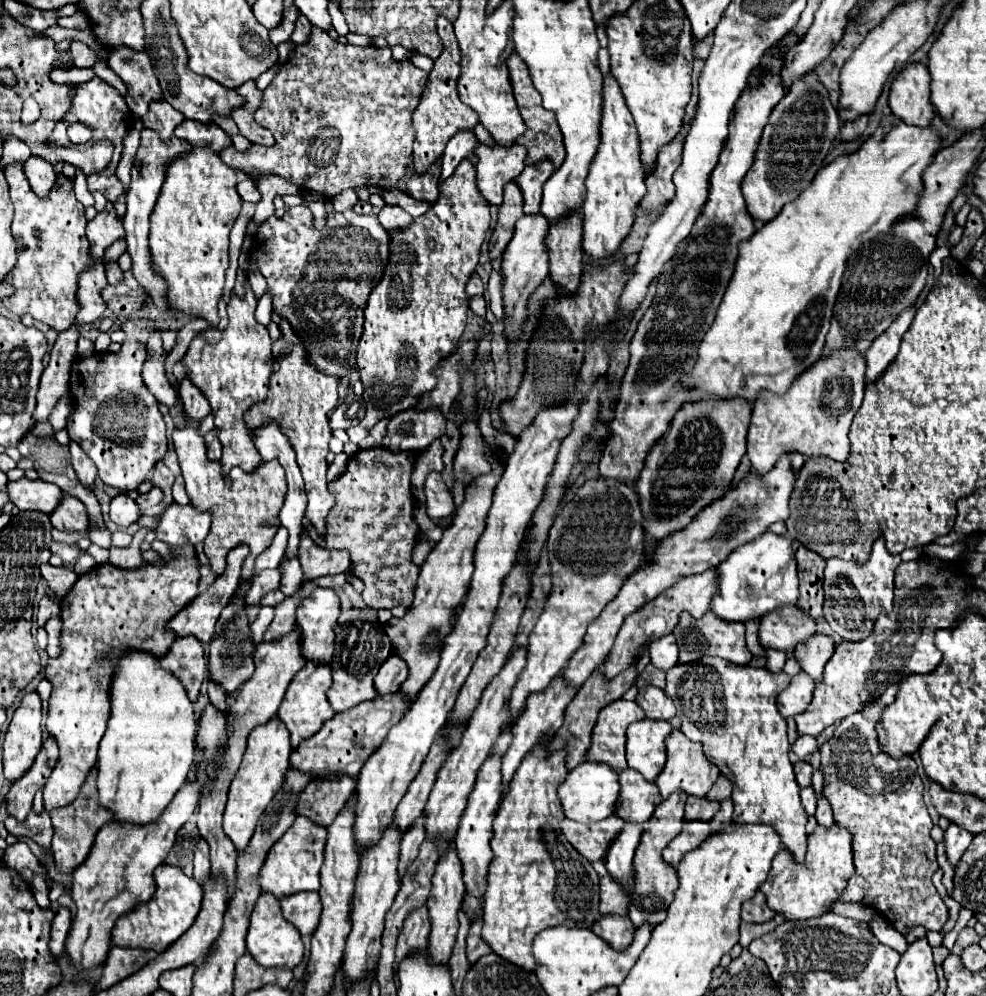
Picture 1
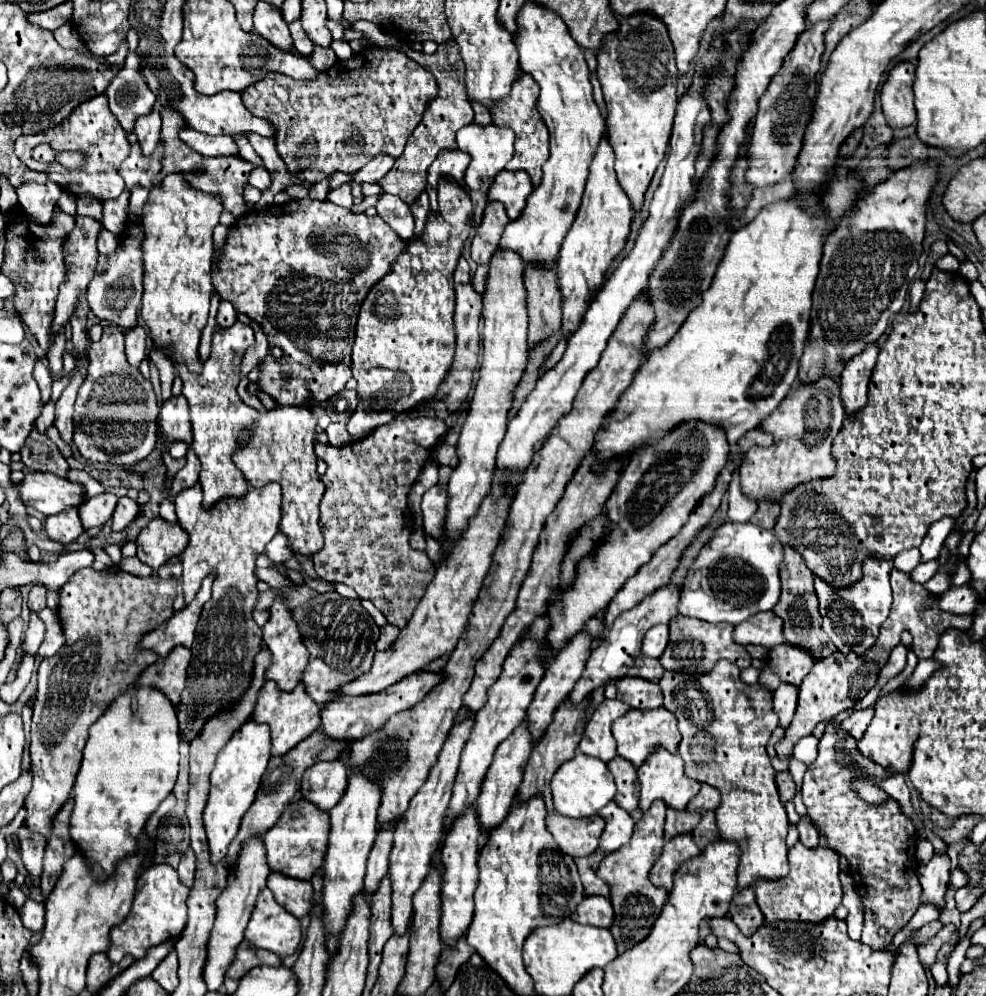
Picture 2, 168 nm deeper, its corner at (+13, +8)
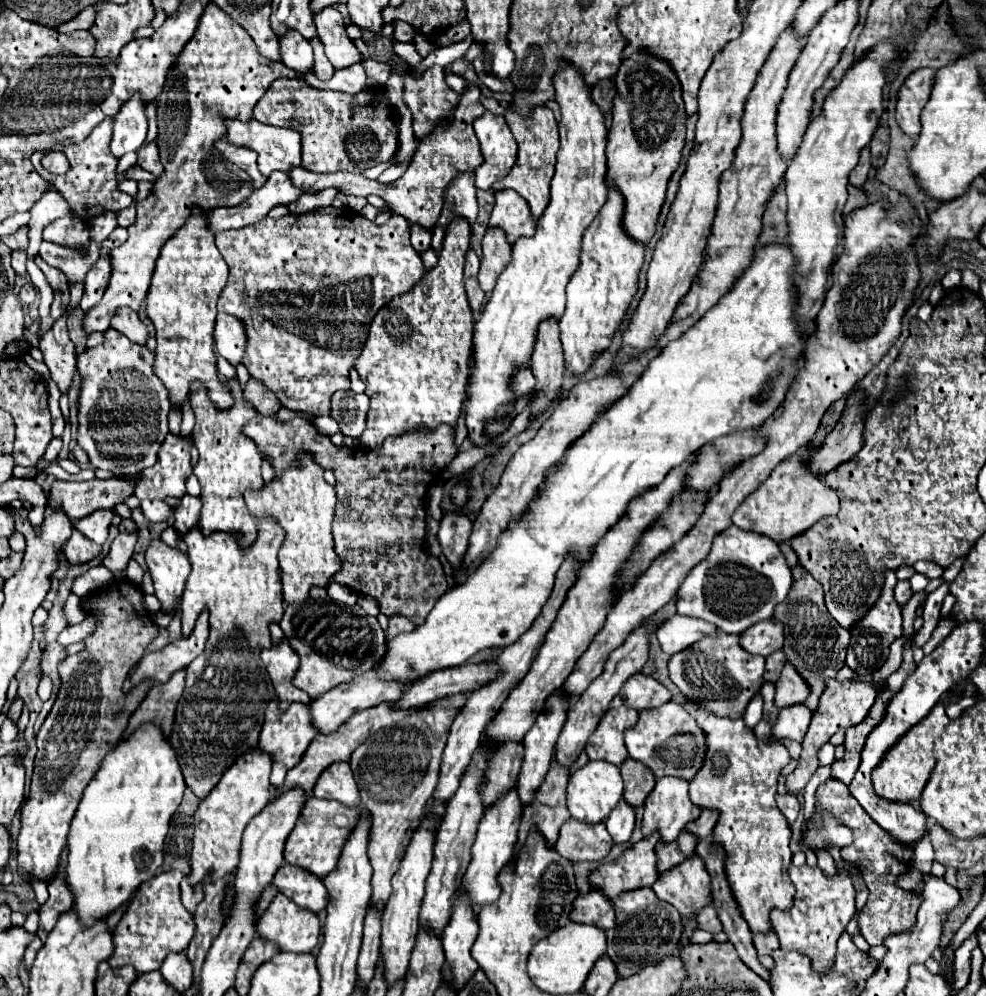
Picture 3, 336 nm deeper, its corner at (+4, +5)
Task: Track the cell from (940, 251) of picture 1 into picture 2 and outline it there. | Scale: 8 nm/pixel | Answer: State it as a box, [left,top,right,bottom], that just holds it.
[910,279,925,312]

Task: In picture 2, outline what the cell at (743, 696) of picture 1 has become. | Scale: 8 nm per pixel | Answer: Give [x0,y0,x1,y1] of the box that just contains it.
[660,659,788,891]

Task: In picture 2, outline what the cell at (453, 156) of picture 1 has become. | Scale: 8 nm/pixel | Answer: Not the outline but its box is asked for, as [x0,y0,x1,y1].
[426,149,470,211]

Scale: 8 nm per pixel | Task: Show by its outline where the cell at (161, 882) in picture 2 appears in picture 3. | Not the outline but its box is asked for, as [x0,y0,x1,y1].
[107,870,195,974]

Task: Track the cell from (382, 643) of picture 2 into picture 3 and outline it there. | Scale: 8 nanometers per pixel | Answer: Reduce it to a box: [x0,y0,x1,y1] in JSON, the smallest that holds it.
[387,614,413,638]

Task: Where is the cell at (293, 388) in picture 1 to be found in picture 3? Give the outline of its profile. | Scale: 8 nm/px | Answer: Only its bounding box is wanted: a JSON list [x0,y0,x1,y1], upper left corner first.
[245,454,341,604]

